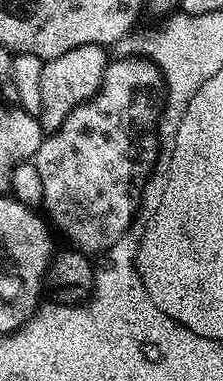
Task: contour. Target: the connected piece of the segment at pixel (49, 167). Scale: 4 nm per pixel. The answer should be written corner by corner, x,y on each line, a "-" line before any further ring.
118,57
118,60
107,62
106,73
102,78
102,85
97,94
93,96
87,103
82,103
77,107
71,115
68,116
63,123
58,126
56,131
49,132
43,138
40,149
35,153
32,162
36,165
37,171
40,172
40,182
44,185
44,197
41,206
46,207
45,214
48,216
49,222
55,228
58,227
71,239
73,246
83,253
105,253
109,251
112,245
116,245
116,241
120,241
122,234
130,227
130,222
138,213
138,204
142,201
142,191
146,188
146,181
150,178
150,172
154,170
154,162
158,160
159,141
157,134
151,133
157,128
160,122
160,104
164,99
164,80
162,72
153,61
145,60
141,57

